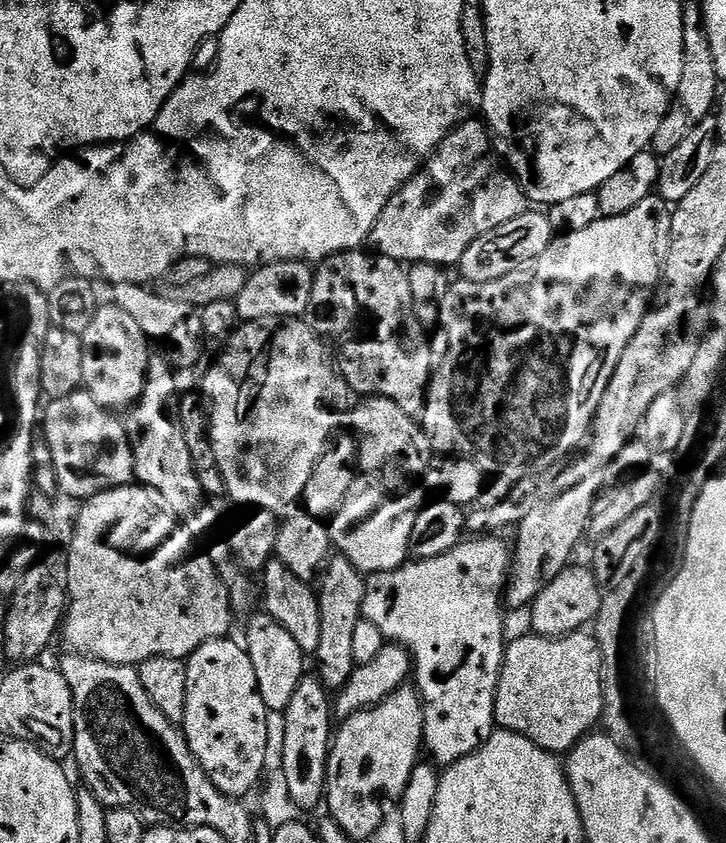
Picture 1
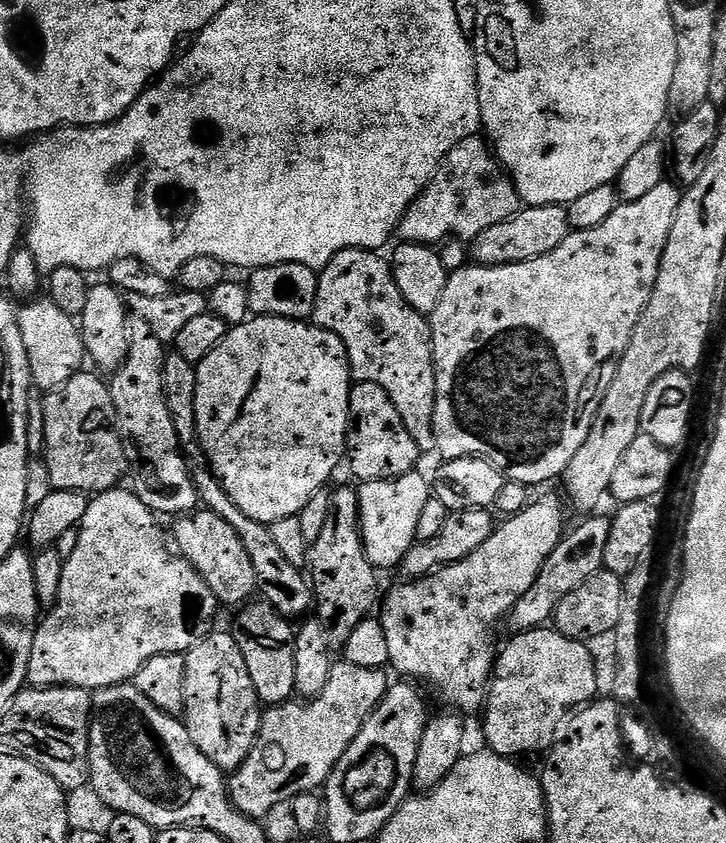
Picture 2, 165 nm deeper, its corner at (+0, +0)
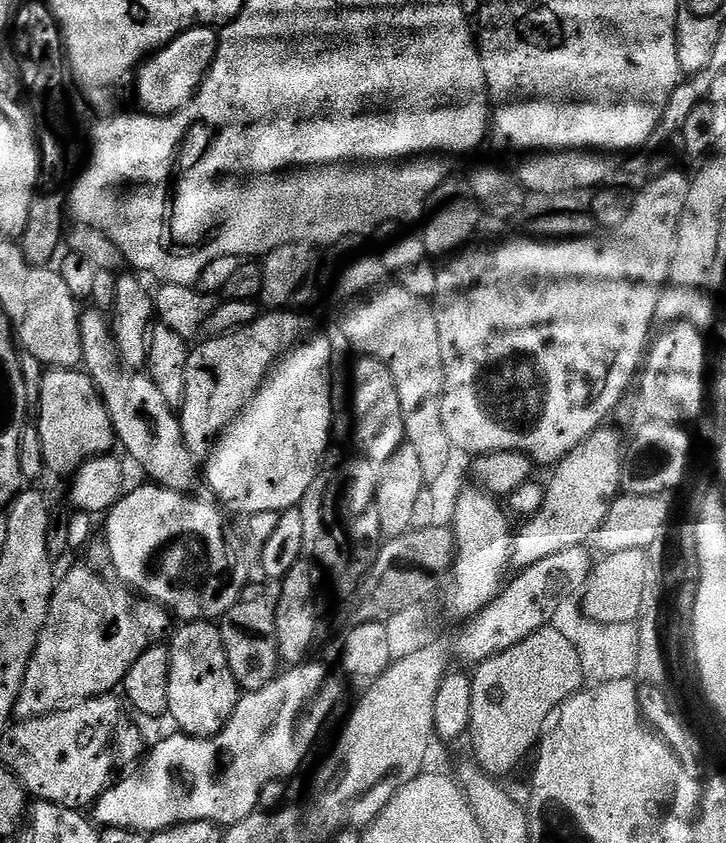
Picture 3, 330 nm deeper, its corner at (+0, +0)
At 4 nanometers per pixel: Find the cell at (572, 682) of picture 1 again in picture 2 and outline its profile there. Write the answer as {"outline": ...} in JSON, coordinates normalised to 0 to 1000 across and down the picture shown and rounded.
{"outline":[[[764,744],[731,745],[727,750],[711,750],[707,756],[690,773],[687,770],[682,779],[664,851],[667,849],[667,873],[672,877],[671,886],[676,891],[701,899],[722,899],[716,897],[726,892],[753,893],[767,881],[766,867],[784,853],[785,846],[822,829],[824,801],[809,763],[780,757]]]}

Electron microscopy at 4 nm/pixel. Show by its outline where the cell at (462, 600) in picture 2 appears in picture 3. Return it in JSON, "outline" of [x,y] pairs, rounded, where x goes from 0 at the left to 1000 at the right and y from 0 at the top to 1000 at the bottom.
{"outline":[[[842,505],[820,512],[807,524],[793,530],[778,546],[764,552],[760,575],[752,579],[752,595],[742,611],[715,628],[709,642],[708,660],[718,670],[740,669],[774,652],[809,647],[829,624],[835,610],[848,590],[855,587],[854,563],[860,556],[861,528],[854,528],[854,517]]]}

